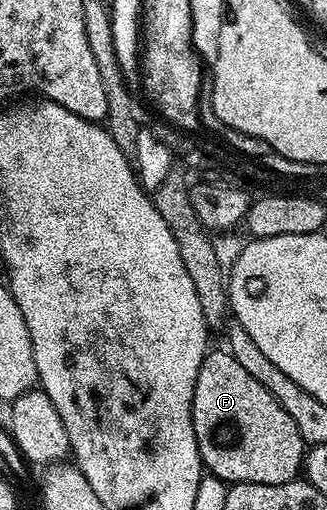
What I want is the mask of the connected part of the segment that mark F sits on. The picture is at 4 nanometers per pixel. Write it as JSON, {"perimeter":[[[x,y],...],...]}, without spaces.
{"perimeter":[[[224,348],[217,349],[214,353],[212,350],[205,354],[203,363],[199,367],[199,375],[195,379],[195,395],[193,396],[193,406],[191,407],[191,419],[195,427],[195,443],[199,447],[202,466],[219,480],[226,483],[246,481],[247,483],[271,483],[272,485],[298,480],[307,452],[303,435],[299,435],[299,427],[295,427],[295,422],[291,420],[291,415],[287,415],[287,411],[283,411],[283,407],[279,407],[279,403],[275,403],[275,395],[271,395],[271,391],[267,391],[267,387],[263,387],[263,383],[258,383],[257,380],[251,379],[249,372]]]}

